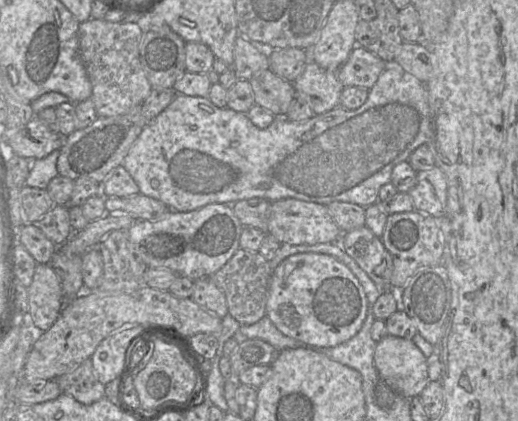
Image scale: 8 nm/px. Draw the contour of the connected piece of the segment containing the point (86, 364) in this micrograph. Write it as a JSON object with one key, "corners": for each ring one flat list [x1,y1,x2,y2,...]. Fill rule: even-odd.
{"corners":[[89,359,62,374,57,380,61,393,82,404,91,404,105,397,106,384,96,378]]}

